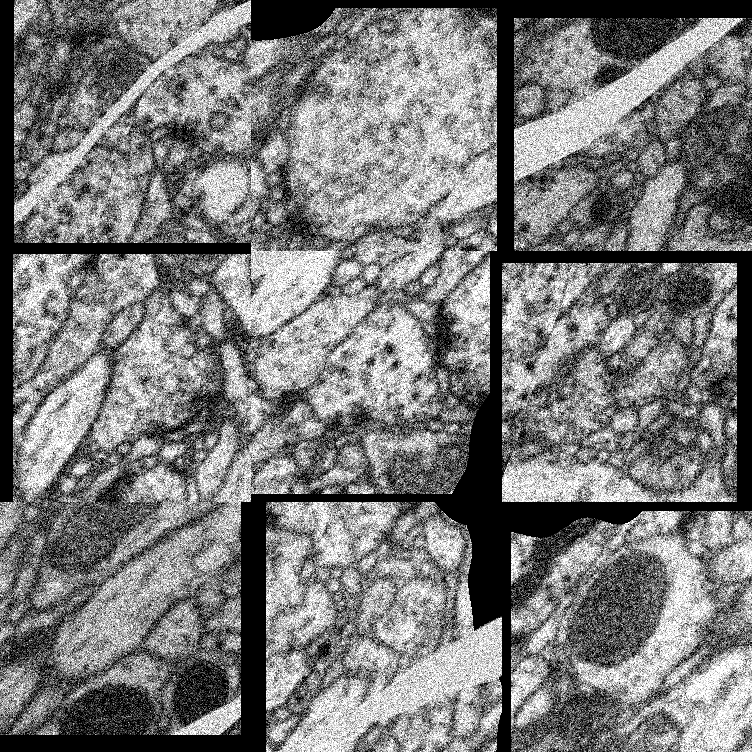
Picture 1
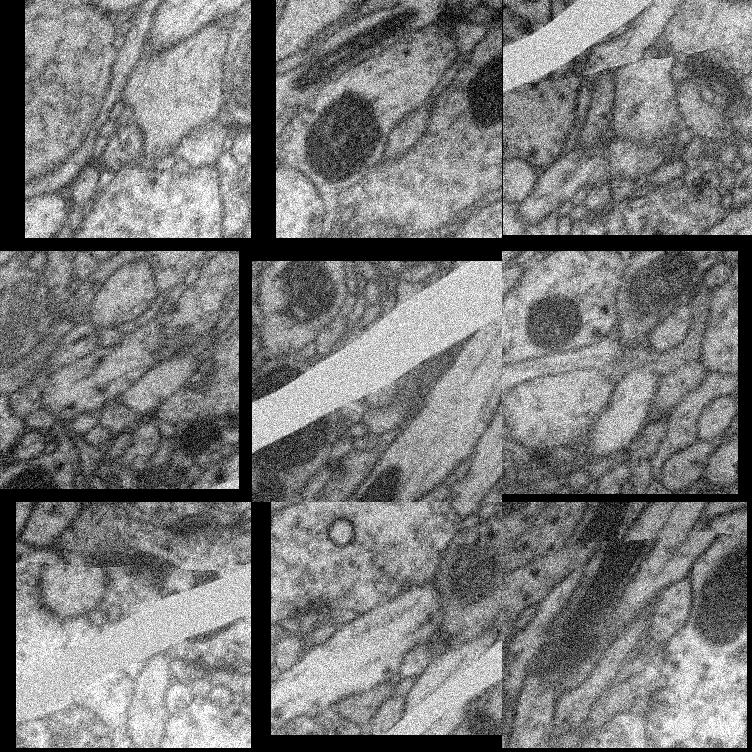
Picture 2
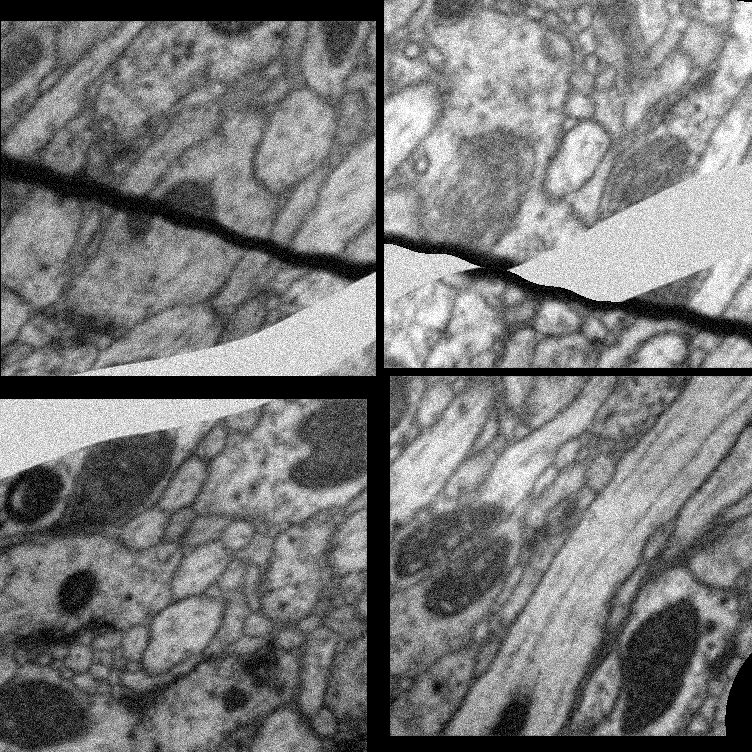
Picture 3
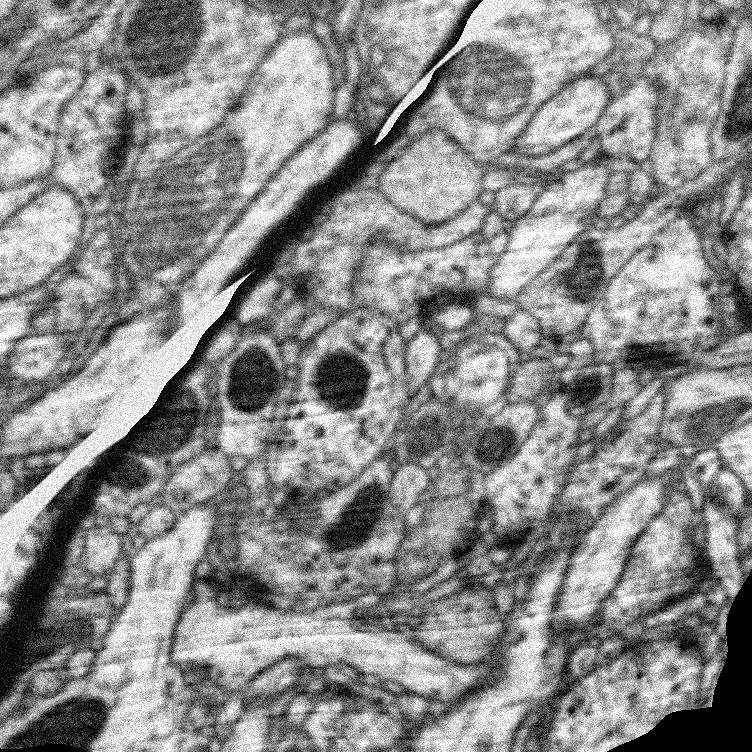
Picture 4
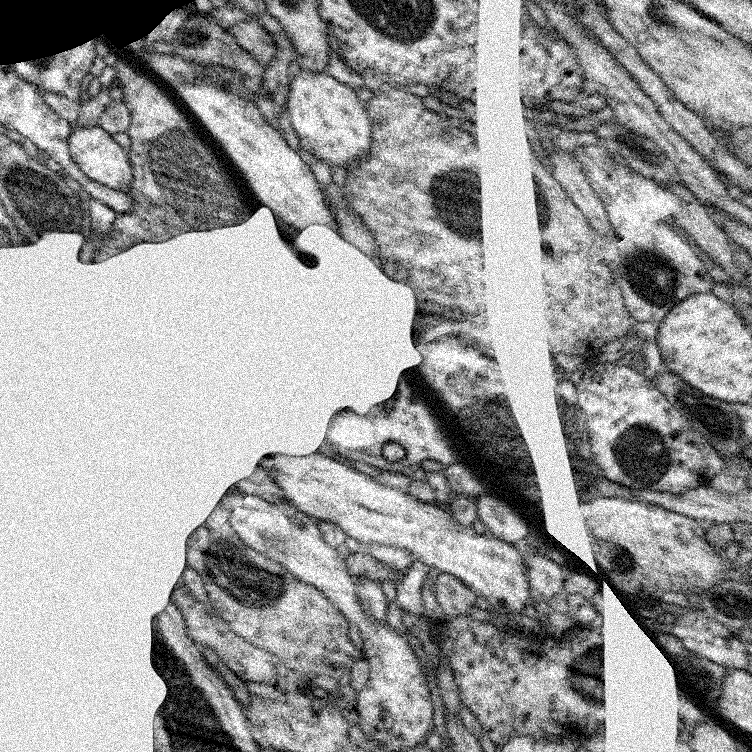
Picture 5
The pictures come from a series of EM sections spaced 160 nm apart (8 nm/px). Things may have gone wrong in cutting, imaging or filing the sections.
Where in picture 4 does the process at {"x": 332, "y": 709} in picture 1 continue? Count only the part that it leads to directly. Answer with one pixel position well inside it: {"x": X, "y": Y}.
{"x": 568, "y": 209}

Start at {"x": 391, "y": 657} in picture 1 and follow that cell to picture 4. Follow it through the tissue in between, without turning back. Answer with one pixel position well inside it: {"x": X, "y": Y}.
{"x": 628, "y": 129}

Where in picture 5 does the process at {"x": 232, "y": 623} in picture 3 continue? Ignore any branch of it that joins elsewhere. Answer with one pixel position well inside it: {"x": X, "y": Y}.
{"x": 452, "y": 598}

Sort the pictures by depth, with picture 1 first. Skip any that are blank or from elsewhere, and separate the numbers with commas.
1, 4, 3, 5, 2

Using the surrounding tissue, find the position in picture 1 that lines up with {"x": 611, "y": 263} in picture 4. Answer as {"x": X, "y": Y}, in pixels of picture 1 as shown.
{"x": 327, "y": 335}

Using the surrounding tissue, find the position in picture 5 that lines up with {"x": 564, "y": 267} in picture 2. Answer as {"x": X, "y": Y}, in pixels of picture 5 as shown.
{"x": 630, "y": 392}

